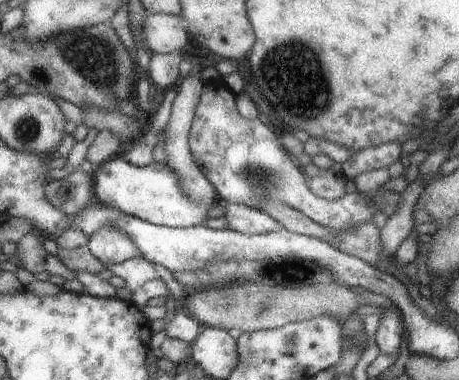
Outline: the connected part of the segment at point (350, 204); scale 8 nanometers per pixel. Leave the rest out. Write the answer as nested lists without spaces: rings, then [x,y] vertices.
[[[220,80],[204,82],[188,131],[187,143],[193,161],[213,186],[217,200],[256,209],[262,197],[270,197],[296,209],[297,213],[320,226],[336,231],[352,229],[364,221],[370,222],[375,207],[368,203],[368,195],[362,195],[362,192],[348,193],[334,200],[312,195],[307,187],[306,175],[282,147],[279,134],[264,121],[240,118],[236,112],[235,97],[236,94]]]

